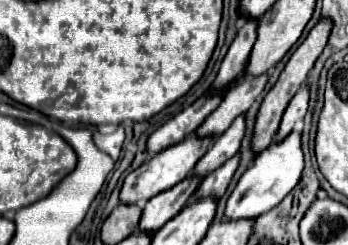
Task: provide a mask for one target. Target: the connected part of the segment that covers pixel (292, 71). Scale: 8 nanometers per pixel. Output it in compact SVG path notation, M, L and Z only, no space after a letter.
M318 23L318 25L310 31L310 35L304 39L304 43L292 53L292 57L290 57L290 61L286 63L286 67L284 67L280 79L276 81L276 85L266 93L266 97L264 97L264 101L262 101L262 105L260 105L260 111L258 111L258 115L256 115L254 133L252 133L252 139L250 139L250 147L252 147L254 155L262 153L262 151L272 143L272 137L274 137L274 133L278 131L278 125L280 125L280 119L282 119L282 113L284 113L286 105L290 103L290 99L294 97L294 93L300 89L300 85L306 81L308 71L314 67L314 61L316 61L318 55L322 53L326 41L328 41L328 29L324 29L324 25Z

